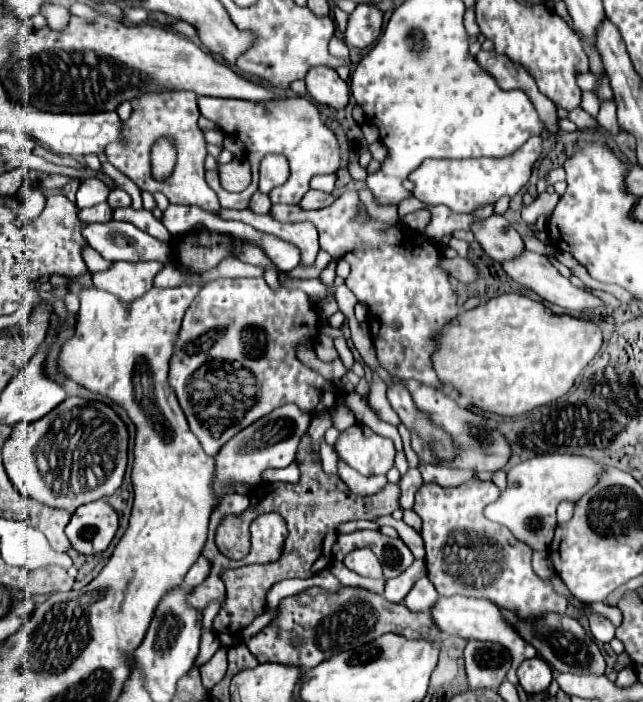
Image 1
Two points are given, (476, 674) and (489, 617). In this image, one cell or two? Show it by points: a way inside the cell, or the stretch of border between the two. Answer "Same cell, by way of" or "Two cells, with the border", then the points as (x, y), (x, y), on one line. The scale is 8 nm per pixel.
Two cells, with the border (465, 642), (469, 640), (482, 640), (498, 642), (500, 645), (506, 646), (508, 653), (511, 653), (512, 656), (512, 668), (506, 679)

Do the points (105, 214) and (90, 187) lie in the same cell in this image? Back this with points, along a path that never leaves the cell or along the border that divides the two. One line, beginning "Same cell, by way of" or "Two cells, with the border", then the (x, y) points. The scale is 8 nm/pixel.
Two cells, with the border (79, 208), (96, 206), (97, 204), (103, 202)

